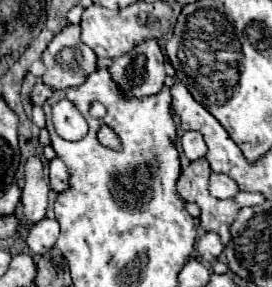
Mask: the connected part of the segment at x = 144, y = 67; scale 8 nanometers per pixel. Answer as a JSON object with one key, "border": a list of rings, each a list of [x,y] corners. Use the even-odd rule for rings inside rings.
{"border":[[[156,41],[136,47],[136,51],[118,57],[108,67],[112,81],[124,97],[148,97],[164,87],[164,57]]]}

